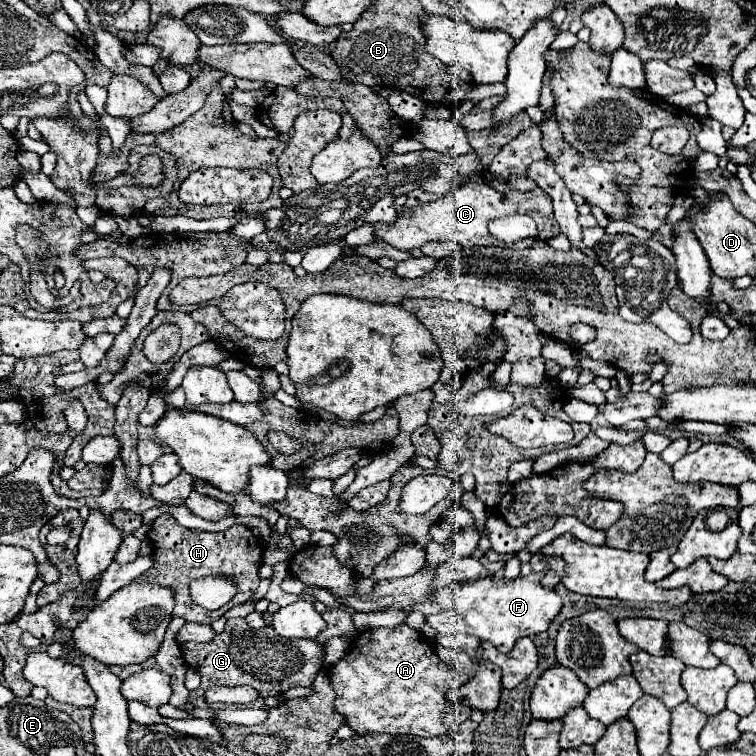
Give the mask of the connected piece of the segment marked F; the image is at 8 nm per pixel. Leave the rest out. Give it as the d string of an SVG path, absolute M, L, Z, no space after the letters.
M543 572L517 576L515 580L493 576L465 584L459 592L453 594L453 606L441 610L439 614L427 616L427 622L439 634L469 634L491 642L499 652L507 654L513 650L519 638L545 632L563 608L563 598L555 590L543 588L541 578Z

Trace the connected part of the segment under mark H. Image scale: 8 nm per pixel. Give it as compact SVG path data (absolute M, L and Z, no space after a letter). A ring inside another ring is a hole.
M159 516L149 528L149 540L153 542L153 568L147 570L143 576L139 576L137 582L155 582L163 584L175 590L175 616L185 618L187 622L197 622L197 624L213 624L217 618L221 618L227 610L239 604L245 604L251 594L259 586L259 566L263 560L263 548L261 548L261 538L253 534L249 526L235 524L225 532L203 532L203 530L189 530L177 524L173 516ZM205 576L227 576L237 584L237 594L221 606L217 612L205 610L199 604L193 602L191 592L189 592L189 582L195 578L205 578Z

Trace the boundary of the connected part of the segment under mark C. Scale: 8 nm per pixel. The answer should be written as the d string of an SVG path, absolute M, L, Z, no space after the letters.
M463 182L463 186L455 186L451 194L441 196L433 202L425 202L415 206L413 210L403 210L395 218L395 222L373 222L373 238L387 242L389 246L409 252L413 248L421 248L425 242L431 240L455 240L463 248L471 246L499 246L499 240L495 240L487 232L487 222L497 216L509 216L509 214L529 214L537 228L541 238L545 240L549 234L557 232L557 222L553 218L553 206L547 192L535 188L529 192L517 192L509 190L507 194L497 192L495 188L487 186L485 182Z

